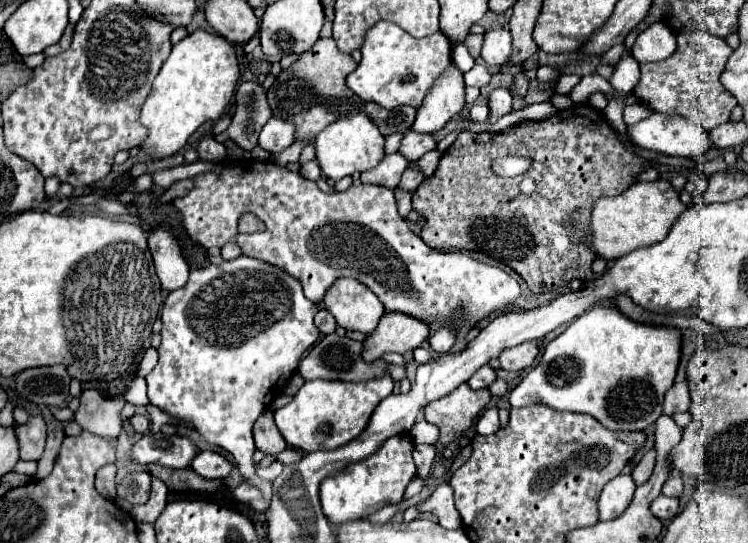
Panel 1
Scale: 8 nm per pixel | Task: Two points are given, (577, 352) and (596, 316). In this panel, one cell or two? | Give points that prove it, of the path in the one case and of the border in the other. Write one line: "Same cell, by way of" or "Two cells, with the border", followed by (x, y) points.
Same cell, by way of (586, 335)

